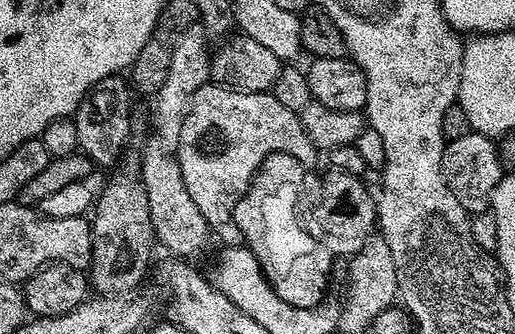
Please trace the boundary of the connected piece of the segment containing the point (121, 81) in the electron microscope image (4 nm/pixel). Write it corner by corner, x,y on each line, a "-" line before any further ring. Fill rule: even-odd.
121,74
109,75
92,85
90,94
72,116
76,127
77,150
88,156
95,168
117,167
127,150
126,142
130,139
130,95
132,88

